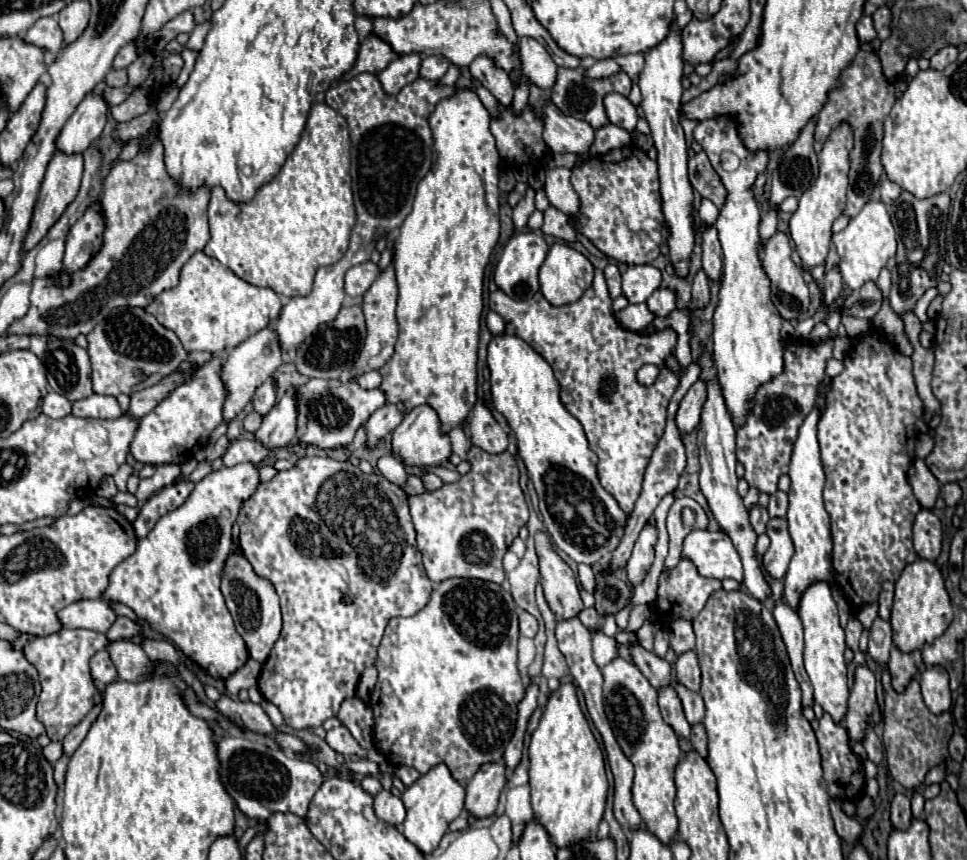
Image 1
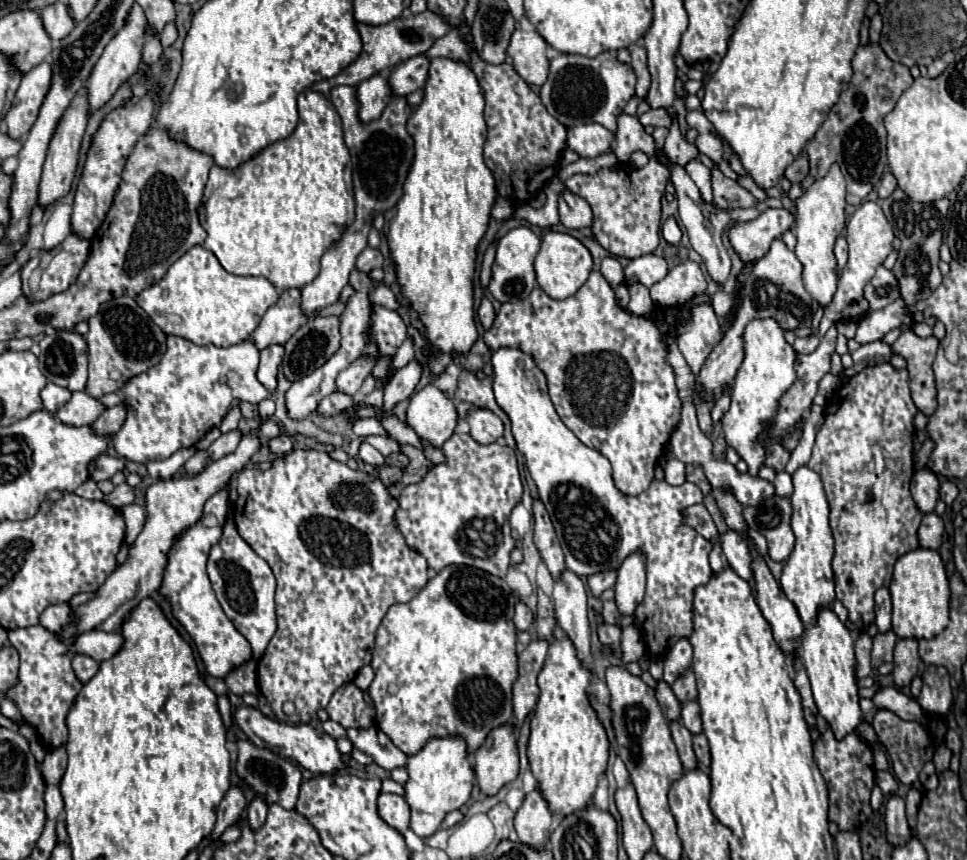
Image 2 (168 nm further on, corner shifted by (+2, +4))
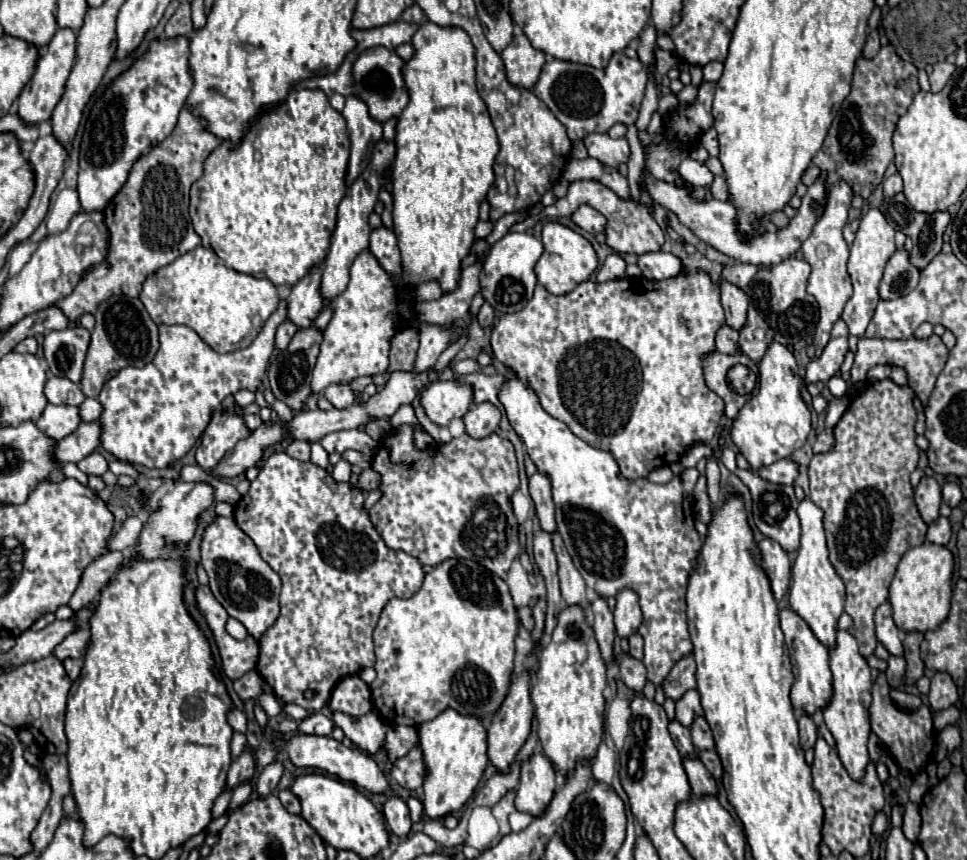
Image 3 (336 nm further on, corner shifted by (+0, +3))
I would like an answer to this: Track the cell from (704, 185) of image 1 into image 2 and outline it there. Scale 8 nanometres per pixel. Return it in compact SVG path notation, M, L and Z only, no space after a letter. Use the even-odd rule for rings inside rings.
M718 165L710 169L712 173L712 189L714 189L714 203L720 209L736 209L736 207L752 207L756 203L754 195L740 187L736 181L728 179Z

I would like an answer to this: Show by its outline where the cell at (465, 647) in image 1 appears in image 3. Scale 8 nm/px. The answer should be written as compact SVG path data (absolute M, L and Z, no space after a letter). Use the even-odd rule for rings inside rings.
M448 558L448 560L444 560L442 564L434 566L434 570L430 570L424 576L424 584L414 596L410 596L406 600L402 600L402 598L390 600L384 606L382 614L380 614L380 620L378 620L376 628L374 628L374 646L376 646L374 670L376 670L378 676L370 684L372 700L374 700L376 710L380 712L380 716L384 720L390 720L392 724L408 724L408 726L420 726L426 720L434 720L440 712L444 712L444 708L454 708L454 710L458 710L462 714L472 714L472 716L478 716L478 718L492 716L500 708L500 704L504 702L504 698L508 694L510 674L514 670L514 636L516 636L516 630L518 630L516 608L512 604L512 596L508 592L508 586L500 576L492 574L490 570L486 570L484 566L480 566L474 560L464 560L464 558Z

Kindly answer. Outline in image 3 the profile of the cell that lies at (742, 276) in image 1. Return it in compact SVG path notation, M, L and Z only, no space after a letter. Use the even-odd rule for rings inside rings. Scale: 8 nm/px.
M772 342L760 362L758 392L752 394L750 402L740 410L738 418L730 428L732 442L736 444L738 452L750 462L752 470L770 466L776 460L786 458L794 450L804 446L812 428L812 416L800 388L802 380L798 376L798 364L794 360L794 354L786 346Z

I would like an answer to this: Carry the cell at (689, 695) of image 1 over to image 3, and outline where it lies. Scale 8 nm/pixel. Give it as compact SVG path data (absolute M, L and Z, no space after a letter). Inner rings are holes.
M696 718L690 732L692 732L692 742L698 750L714 750L712 730L704 718Z

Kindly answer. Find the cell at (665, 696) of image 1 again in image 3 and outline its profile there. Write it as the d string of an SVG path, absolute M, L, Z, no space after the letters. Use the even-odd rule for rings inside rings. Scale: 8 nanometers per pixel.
M688 758L684 760L684 770L688 774L692 794L694 798L704 798L704 796L716 796L718 794L718 784L712 778L712 774L704 768L704 764L698 758Z

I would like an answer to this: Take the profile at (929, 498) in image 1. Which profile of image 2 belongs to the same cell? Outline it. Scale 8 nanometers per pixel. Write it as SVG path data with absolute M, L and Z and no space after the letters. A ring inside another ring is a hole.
M924 467L924 469L914 471L912 481L910 481L910 491L922 513L934 511L934 505L938 501L938 489L940 489L938 477L930 469Z

